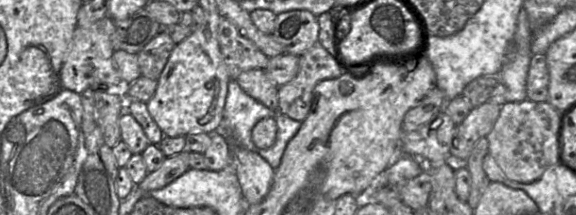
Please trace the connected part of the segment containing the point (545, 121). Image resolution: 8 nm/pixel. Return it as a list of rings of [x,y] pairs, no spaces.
[[[528,99],[505,102],[501,106],[499,116],[486,138],[488,153],[507,178],[531,183],[556,164],[558,112],[549,102],[533,102]]]

